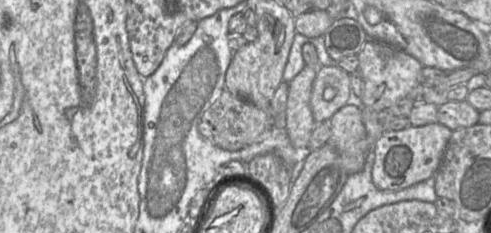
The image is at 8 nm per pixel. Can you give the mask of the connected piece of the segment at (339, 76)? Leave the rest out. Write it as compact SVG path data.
M337 64L318 68L311 94L311 109L316 124L328 122L347 104L360 105L354 98L348 72Z

